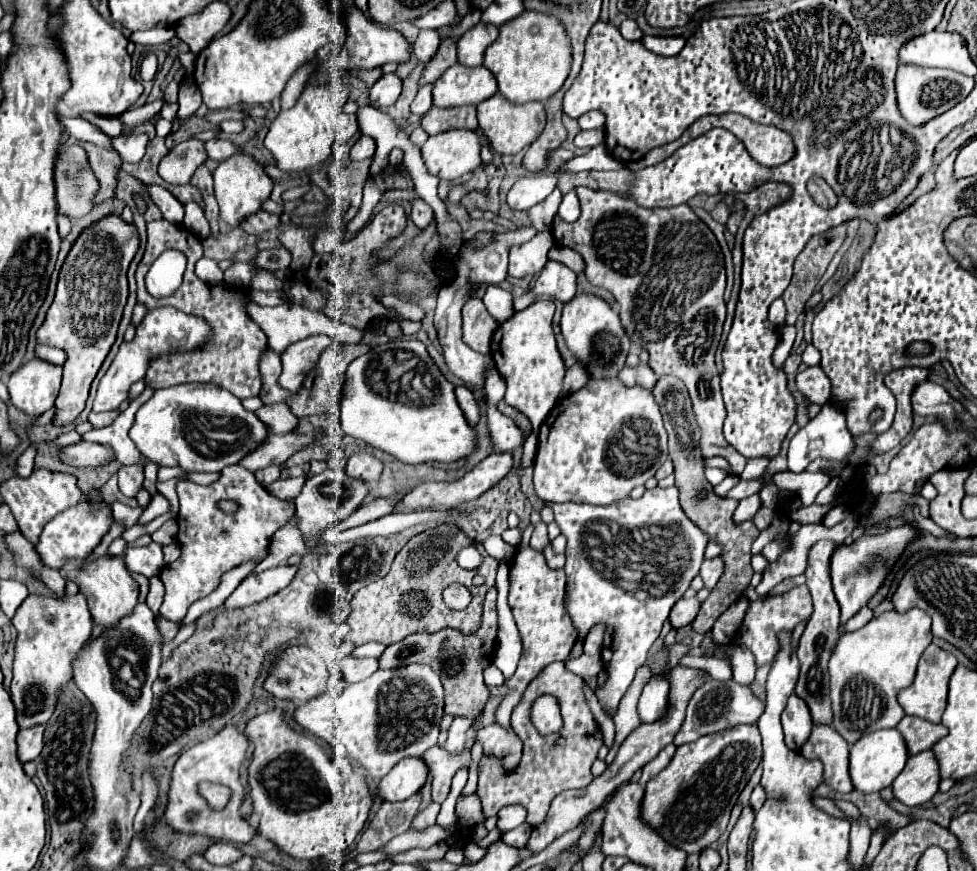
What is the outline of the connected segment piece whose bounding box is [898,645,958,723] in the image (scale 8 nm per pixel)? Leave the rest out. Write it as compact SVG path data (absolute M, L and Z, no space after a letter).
M928 645L928 649L920 657L914 683L898 693L898 703L902 705L906 715L914 715L914 717L926 719L930 723L940 723L942 713L946 709L946 699L948 699L948 681L954 673L956 665L958 665L958 661L952 653L948 653L936 645Z

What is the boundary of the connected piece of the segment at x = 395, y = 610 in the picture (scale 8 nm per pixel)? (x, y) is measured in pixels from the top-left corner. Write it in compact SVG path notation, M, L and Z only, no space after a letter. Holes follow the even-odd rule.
M442 523L442 525L426 529L424 533L410 539L410 543L406 543L406 547L396 555L392 569L386 577L366 585L364 589L358 591L358 595L354 595L354 599L351 601L351 614L344 623L341 623L348 625L337 625L336 631L333 633L334 623L329 623L329 634L314 634L314 632L302 634L301 639L304 641L302 645L316 651L316 654L325 659L326 669L332 678L330 689L326 693L340 695L348 687L349 683L344 679L342 669L340 669L340 661L344 657L352 655L354 649L360 645L366 645L366 643L392 645L392 643L398 643L400 639L408 637L410 633L440 631L444 627L458 629L464 635L470 635L480 627L482 601L484 601L486 591L490 587L494 587L494 583L496 583L498 561L492 559L490 555L486 555L480 569L466 571L466 569L458 567L458 563L456 563L458 551L466 545L474 545L474 541L462 529L458 529L454 523ZM478 571L482 573L482 577L486 577L486 583L482 587L476 587L472 583L472 579ZM450 583L460 583L470 589L472 601L464 611L454 611L444 603L442 591ZM400 601L404 603L404 617L402 617ZM314 643L320 644L321 649L315 649ZM338 679L346 683L342 689L338 687Z

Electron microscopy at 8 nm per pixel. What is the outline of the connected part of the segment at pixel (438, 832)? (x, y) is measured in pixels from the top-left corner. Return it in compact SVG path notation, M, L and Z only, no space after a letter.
M438 825L426 829L426 831L406 831L398 837L394 837L386 847L384 851L386 853L400 853L400 851L406 851L410 847L422 847L422 849L428 849L440 841L444 841L446 837L446 831L440 829Z

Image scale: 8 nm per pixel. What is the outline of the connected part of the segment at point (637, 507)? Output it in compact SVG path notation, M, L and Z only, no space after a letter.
M654 487L646 491L640 499L618 499L606 507L602 505L580 505L580 503L562 503L562 505L550 505L556 517L558 527L562 529L562 535L566 535L566 609L570 611L570 617L574 619L574 625L584 637L590 627L596 623L606 623L604 635L604 651L602 661L604 669L610 671L610 687L606 691L596 689L596 697L602 703L604 711L610 715L614 707L618 707L620 699L624 697L626 689L630 687L634 679L634 671L646 661L648 649L658 639L664 621L670 615L670 609L674 603L684 595L684 591L690 587L692 579L698 575L700 565L704 561L704 549L708 545L708 535L698 529L682 511L678 503L678 489L668 487L660 489Z

